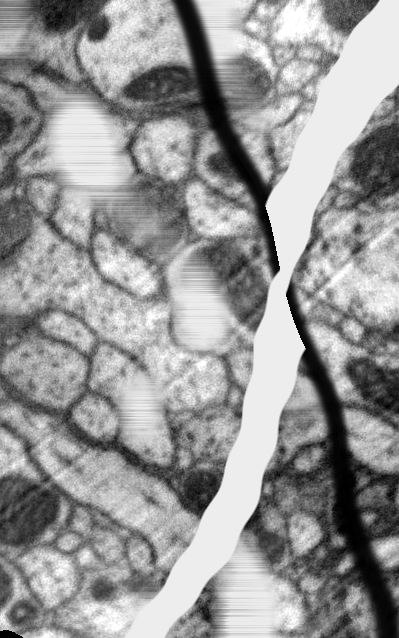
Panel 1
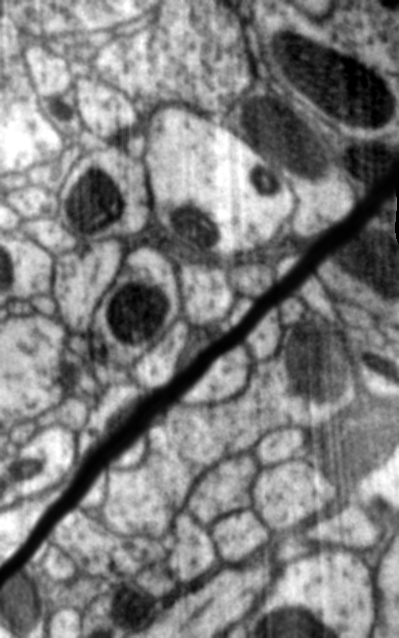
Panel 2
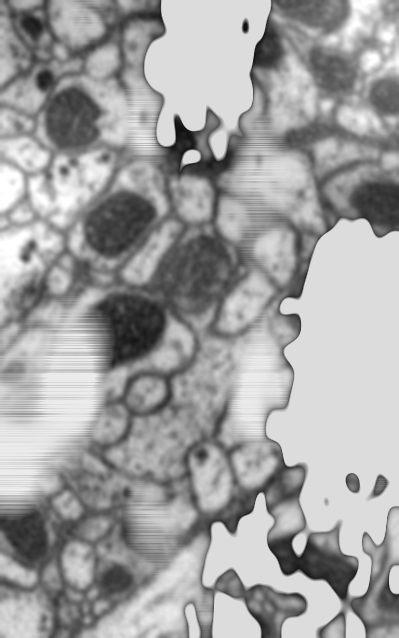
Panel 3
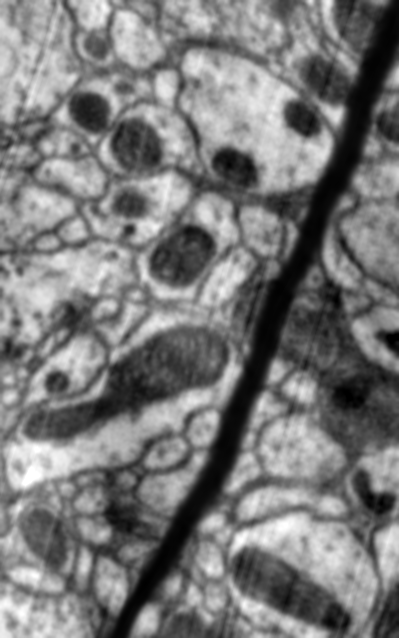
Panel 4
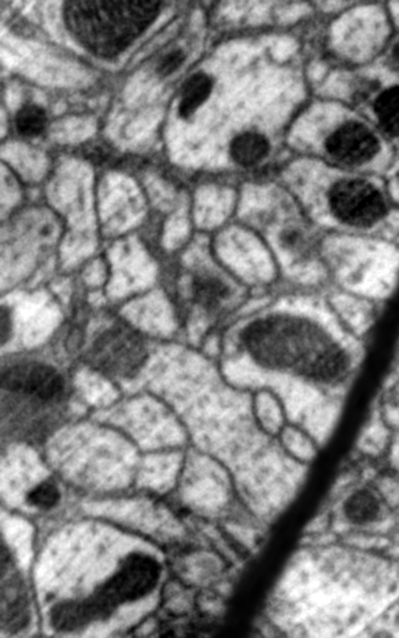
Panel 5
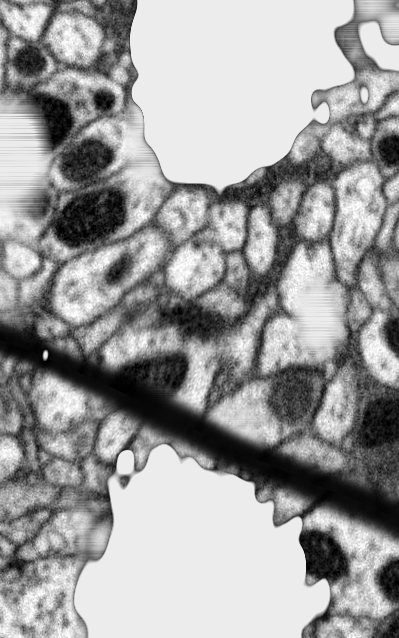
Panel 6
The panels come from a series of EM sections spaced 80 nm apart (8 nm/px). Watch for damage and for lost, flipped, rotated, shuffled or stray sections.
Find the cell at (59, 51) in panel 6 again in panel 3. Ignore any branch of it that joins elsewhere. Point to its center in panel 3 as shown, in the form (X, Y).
(70, 20)

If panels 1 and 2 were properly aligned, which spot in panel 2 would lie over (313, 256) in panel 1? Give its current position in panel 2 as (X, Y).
(56, 369)

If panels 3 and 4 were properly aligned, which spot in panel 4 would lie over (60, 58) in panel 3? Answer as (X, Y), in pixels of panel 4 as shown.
(129, 81)

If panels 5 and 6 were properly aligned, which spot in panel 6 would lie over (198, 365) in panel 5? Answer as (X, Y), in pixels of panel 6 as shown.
(229, 397)

